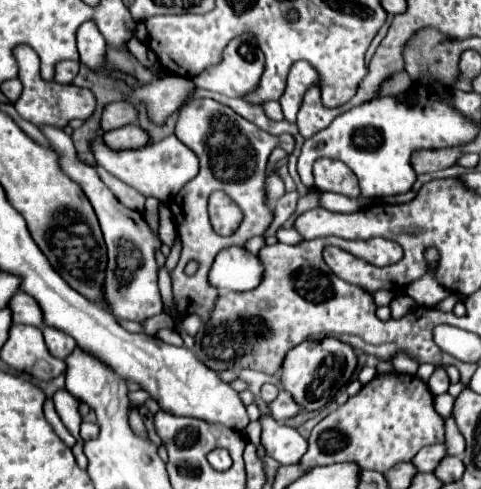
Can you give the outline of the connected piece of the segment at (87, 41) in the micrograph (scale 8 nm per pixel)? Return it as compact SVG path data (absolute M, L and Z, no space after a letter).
M93 20L81 24L77 32L77 48L81 54L81 62L89 68L99 68L106 54L105 38L95 26Z

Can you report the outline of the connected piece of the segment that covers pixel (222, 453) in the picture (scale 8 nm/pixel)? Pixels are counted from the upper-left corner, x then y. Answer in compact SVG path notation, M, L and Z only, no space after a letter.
M213 450L209 454L209 464L215 470L227 470L231 466L231 456L227 454L227 450Z

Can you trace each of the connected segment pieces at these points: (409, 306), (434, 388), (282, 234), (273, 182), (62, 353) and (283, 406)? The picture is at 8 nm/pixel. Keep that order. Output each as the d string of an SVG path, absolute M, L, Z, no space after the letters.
M404 295L394 298L390 303L391 317L399 319L405 314L414 310L417 306L416 302L409 296Z
M435 368L433 376L427 380L427 386L429 386L431 394L435 394L435 396L437 394L445 394L447 388L449 388L449 376L447 376L447 372L443 368Z
M281 228L281 230L277 232L277 238L279 238L279 242L283 242L283 244L299 244L299 242L303 242L303 236L301 236L295 228L291 228L291 230Z
M269 172L267 178L267 202L273 204L275 200L279 200L285 194L285 184L283 178L277 172Z
M43 326L43 336L51 354L61 360L65 360L77 346L77 342L69 334L63 334L61 330L55 330L51 326Z
M281 390L279 396L277 396L277 400L273 400L273 402L269 404L269 410L271 410L271 414L273 414L275 420L285 422L287 418L293 418L301 408L299 408L299 404L291 398L291 394L285 394L285 390Z

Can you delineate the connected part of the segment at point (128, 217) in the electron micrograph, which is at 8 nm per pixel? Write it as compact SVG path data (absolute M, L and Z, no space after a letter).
M39 126L39 128L49 138L51 148L61 156L61 166L65 174L83 188L85 196L93 204L95 214L99 218L103 238L109 248L107 250L109 262L107 262L105 280L103 280L103 290L105 290L103 300L109 306L111 314L117 320L137 320L137 322L143 322L147 318L161 314L163 302L157 286L157 260L155 260L155 252L157 248L161 248L159 236L149 226L145 226L145 218L139 210L131 210L117 200L117 196L103 184L95 168L83 164L77 158L75 146L69 142L71 136L65 134L63 128L59 126Z

